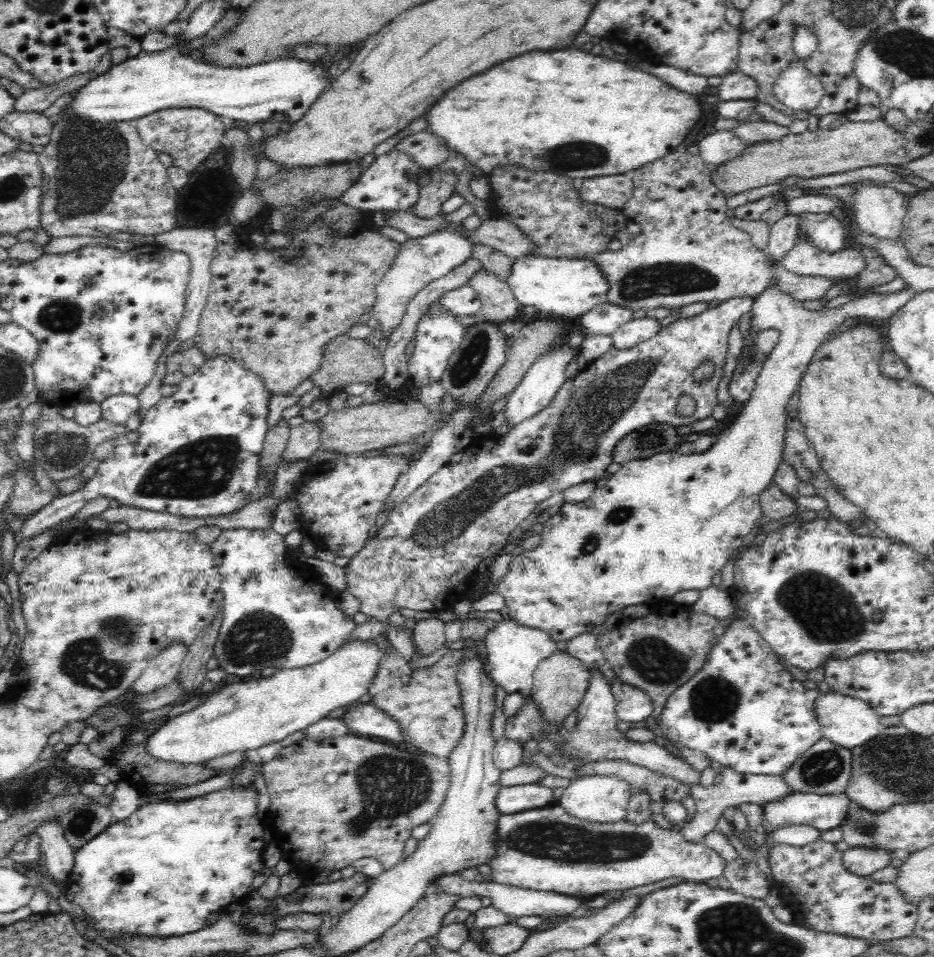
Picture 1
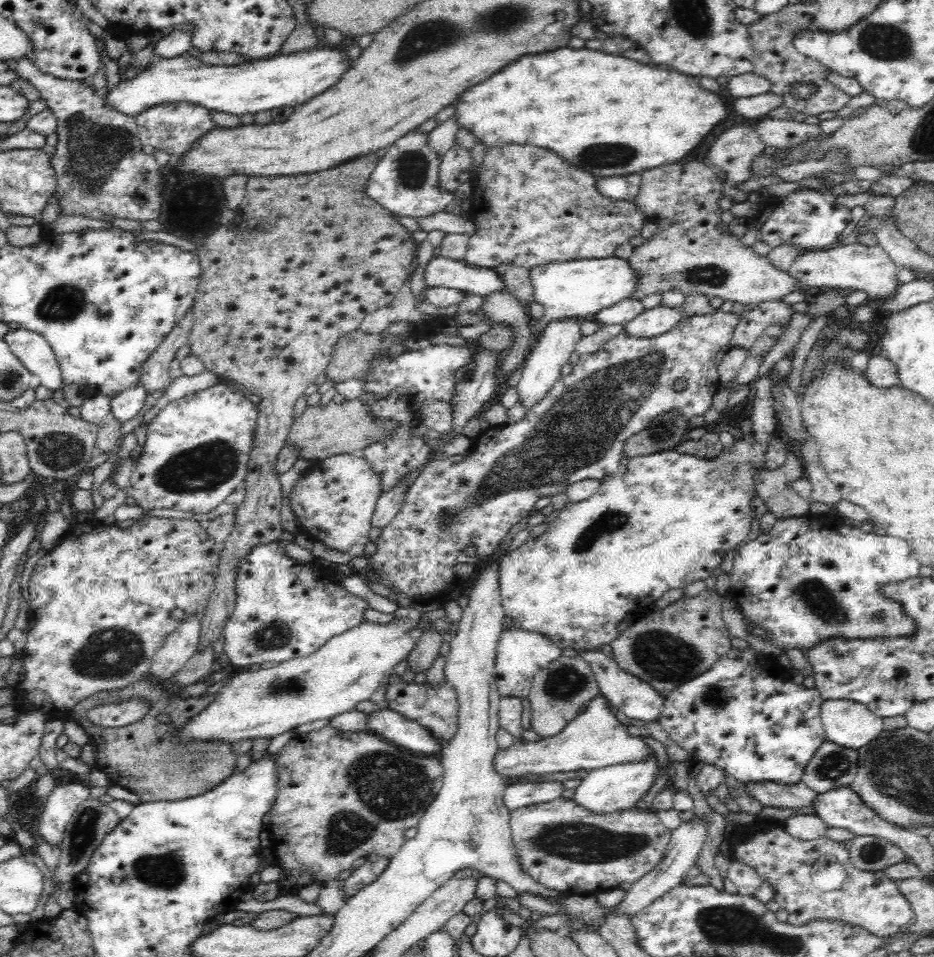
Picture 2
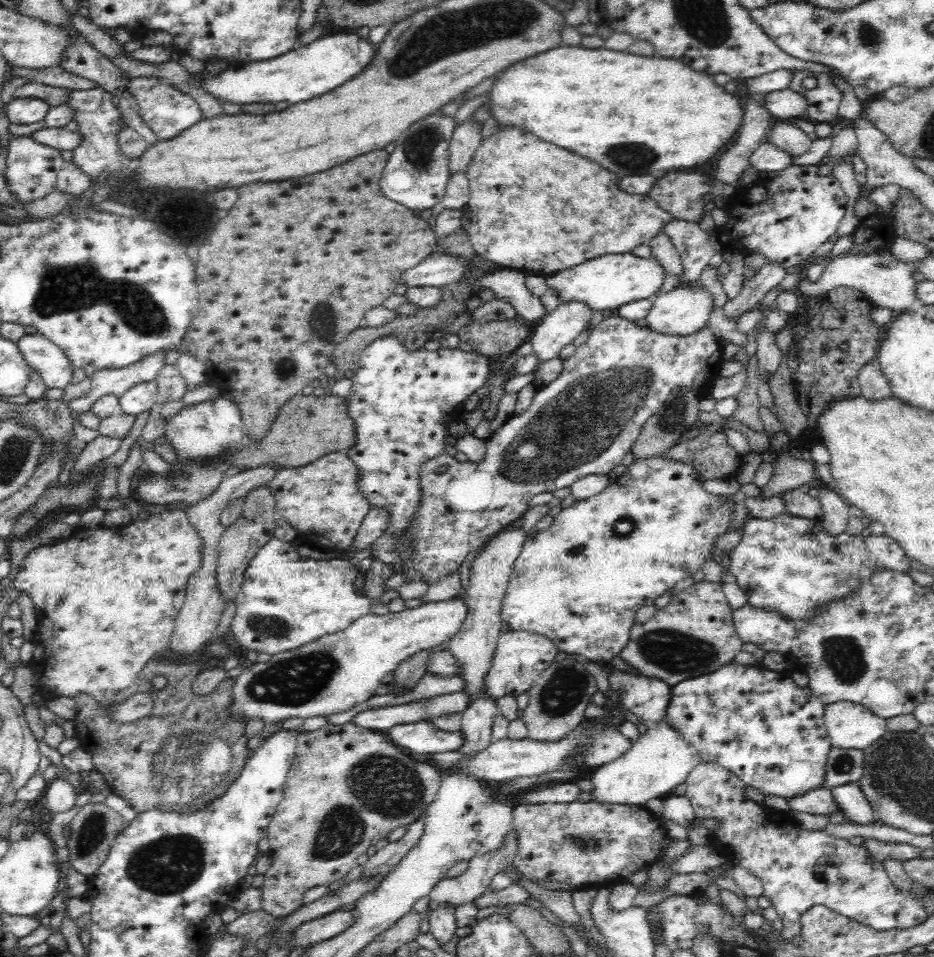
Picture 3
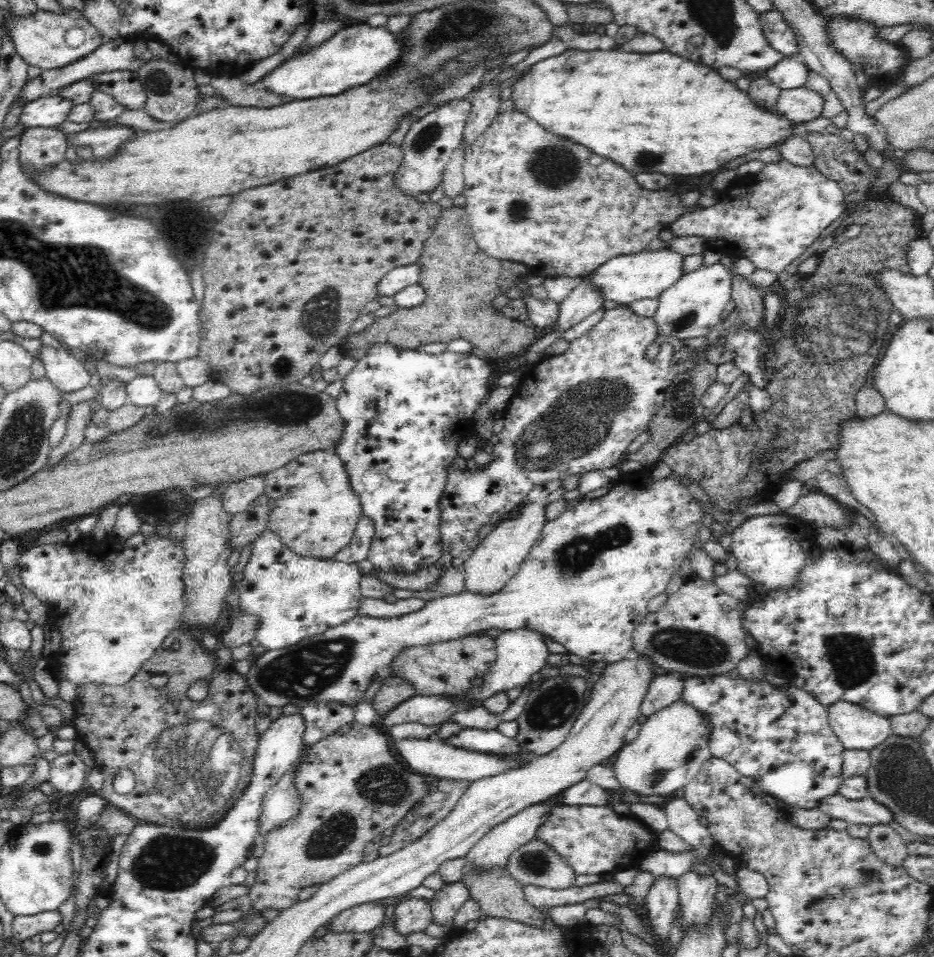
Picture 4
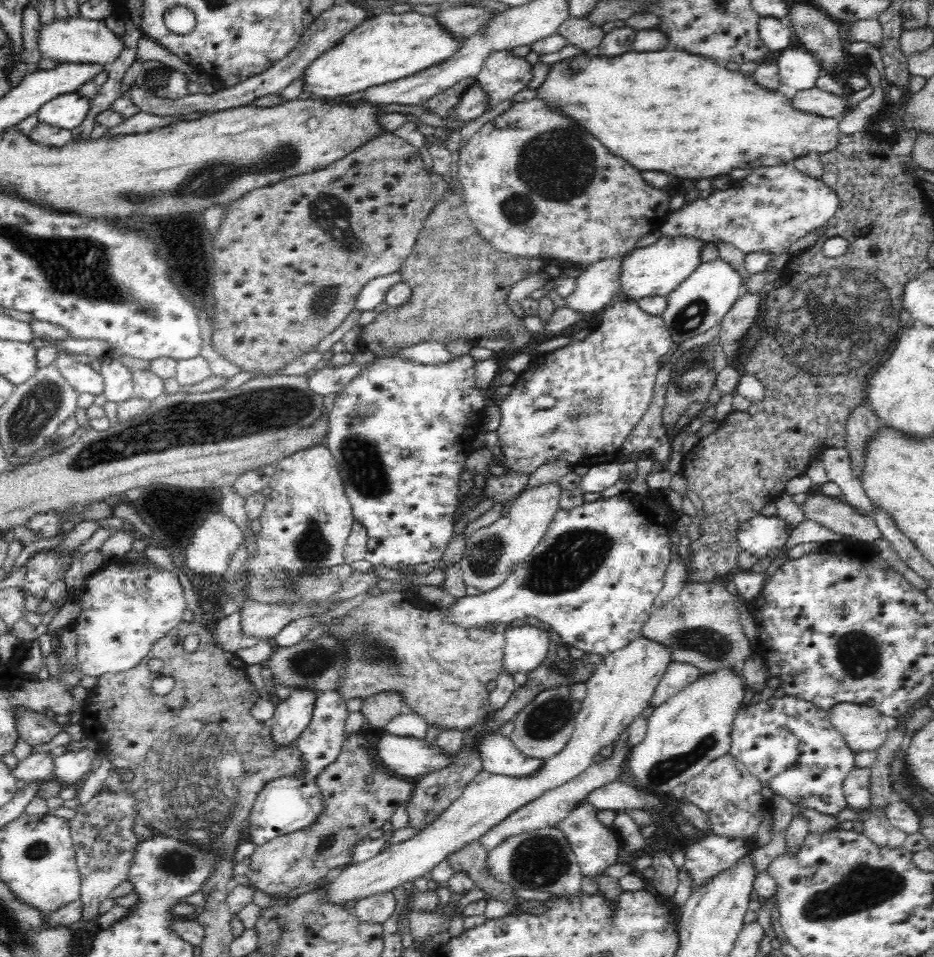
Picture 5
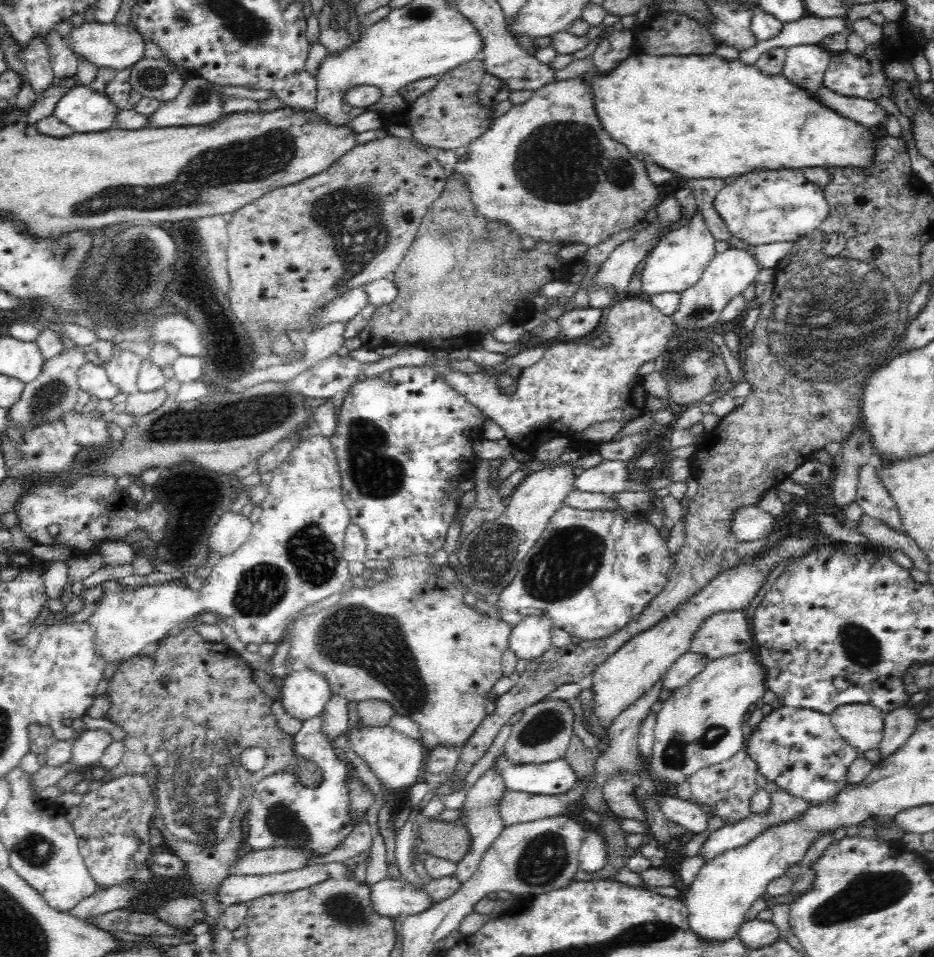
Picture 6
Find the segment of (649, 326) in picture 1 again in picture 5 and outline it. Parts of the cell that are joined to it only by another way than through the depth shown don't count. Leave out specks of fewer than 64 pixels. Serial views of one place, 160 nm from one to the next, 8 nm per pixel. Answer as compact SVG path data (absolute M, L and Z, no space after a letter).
M716 258L700 263L692 274L667 294L667 308L661 318L673 342L680 344L722 323L741 294L740 275L726 261Z

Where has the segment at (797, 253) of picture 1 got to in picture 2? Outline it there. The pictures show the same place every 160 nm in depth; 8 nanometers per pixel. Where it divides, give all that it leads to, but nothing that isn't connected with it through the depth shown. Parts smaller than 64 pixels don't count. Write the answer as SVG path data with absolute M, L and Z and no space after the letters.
M841 242L830 249L807 251L796 257L788 274L793 276L799 286L804 288L850 288L851 290L864 290L867 296L886 300L890 298L900 285L896 279L896 265L887 256L887 253L878 246L864 246L864 244Z

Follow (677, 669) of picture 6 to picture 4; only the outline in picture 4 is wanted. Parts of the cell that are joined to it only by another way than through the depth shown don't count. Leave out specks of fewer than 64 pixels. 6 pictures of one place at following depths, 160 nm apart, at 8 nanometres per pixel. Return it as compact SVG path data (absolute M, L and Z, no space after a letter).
M658 675L648 684L648 691L640 706L640 714L650 717L660 709L672 706L674 702L681 700L682 692L681 678L677 678L676 675Z

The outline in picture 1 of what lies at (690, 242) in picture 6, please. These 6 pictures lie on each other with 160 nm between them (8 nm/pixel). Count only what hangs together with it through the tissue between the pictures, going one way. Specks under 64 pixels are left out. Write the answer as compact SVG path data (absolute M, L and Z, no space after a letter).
M527 255L512 260L510 274L506 278L506 283L516 299L520 308L524 306L534 306L537 311L546 312L556 318L579 318L598 306L606 303L606 290L608 283L602 275L598 265L588 259L568 259L568 258L549 258L542 256Z

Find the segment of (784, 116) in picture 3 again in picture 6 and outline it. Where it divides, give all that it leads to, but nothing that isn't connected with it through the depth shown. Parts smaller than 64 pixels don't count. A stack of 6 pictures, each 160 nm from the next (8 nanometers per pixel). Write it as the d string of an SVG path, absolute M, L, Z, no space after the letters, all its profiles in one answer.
M821 86L815 92L812 92L812 97L838 115L848 117L848 119L869 129L878 127L880 122L886 119L887 112L878 107L874 101L842 96L826 86Z

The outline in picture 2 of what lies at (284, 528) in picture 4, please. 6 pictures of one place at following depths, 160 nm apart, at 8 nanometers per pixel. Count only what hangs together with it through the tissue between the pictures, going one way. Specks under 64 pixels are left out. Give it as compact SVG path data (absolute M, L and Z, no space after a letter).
M360 453L329 456L316 461L292 489L291 509L312 540L349 554L364 556L364 545L372 530L372 517L378 497L383 493L380 477Z

